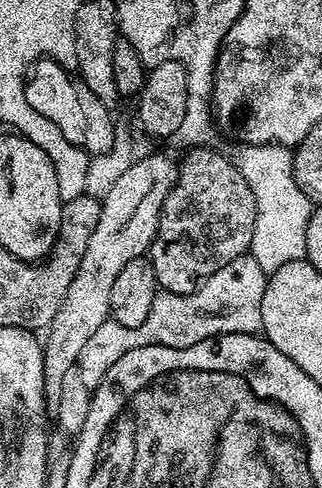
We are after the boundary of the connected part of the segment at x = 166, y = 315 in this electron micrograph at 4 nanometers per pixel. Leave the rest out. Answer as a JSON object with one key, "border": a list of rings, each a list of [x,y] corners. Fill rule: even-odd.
{"border":[[[244,255],[233,259],[233,263],[225,263],[221,271],[209,275],[203,280],[202,285],[192,293],[168,293],[166,291],[156,292],[153,299],[153,307],[149,307],[149,316],[145,318],[145,323],[141,327],[125,327],[121,323],[108,319],[97,327],[97,331],[85,342],[85,347],[81,347],[79,364],[77,366],[81,380],[85,382],[85,387],[92,391],[99,386],[101,379],[105,379],[105,371],[121,359],[129,351],[137,351],[137,347],[149,347],[150,345],[164,345],[165,347],[193,347],[193,343],[201,343],[210,337],[220,337],[226,333],[254,333],[258,334],[262,330],[261,323],[261,299],[265,295],[268,274],[261,271],[257,264],[257,259],[250,255]]]}

